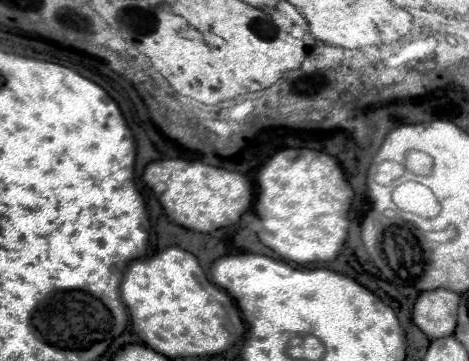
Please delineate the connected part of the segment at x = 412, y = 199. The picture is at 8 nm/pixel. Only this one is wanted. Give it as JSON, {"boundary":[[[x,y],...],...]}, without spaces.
{"boundary":[[[403,182],[395,188],[393,200],[401,210],[419,214],[423,218],[433,218],[439,214],[439,202],[435,196],[429,196],[427,186],[419,182]]]}

